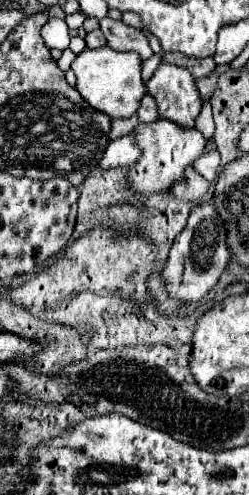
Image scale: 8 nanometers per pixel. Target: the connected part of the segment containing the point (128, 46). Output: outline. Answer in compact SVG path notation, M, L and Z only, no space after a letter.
M108 16L104 20L100 20L100 30L104 32L108 46L116 48L120 52L136 52L140 56L140 60L148 60L154 52L148 46L148 40L144 38L144 34L136 28L126 26L122 20L110 20Z

